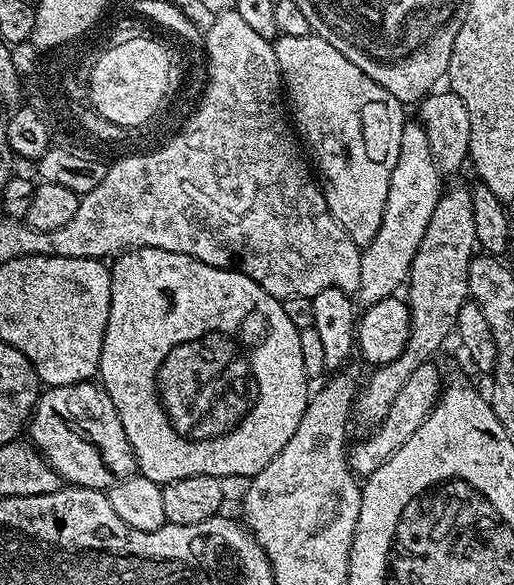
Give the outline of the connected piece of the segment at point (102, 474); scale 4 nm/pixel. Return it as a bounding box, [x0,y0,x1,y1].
[26,381,137,492]

